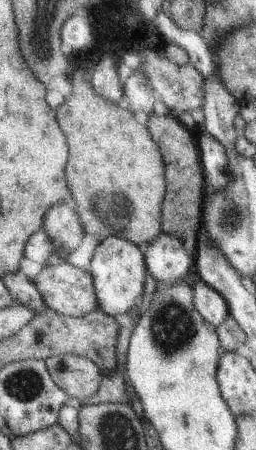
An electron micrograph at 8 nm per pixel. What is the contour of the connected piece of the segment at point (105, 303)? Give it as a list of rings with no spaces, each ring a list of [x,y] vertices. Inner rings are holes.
[[[109,235],[95,248],[91,260],[91,273],[95,279],[100,308],[108,315],[127,314],[135,304],[139,306],[145,292],[145,276],[148,273],[146,254],[141,252],[139,244],[121,235]]]

